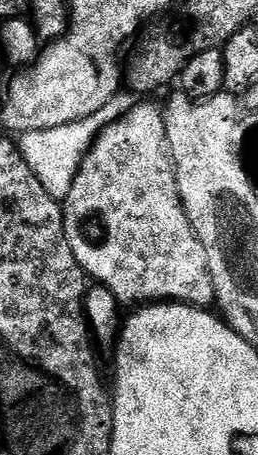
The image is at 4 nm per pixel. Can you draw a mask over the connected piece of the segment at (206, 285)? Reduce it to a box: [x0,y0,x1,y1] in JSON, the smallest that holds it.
[61,100,215,308]

